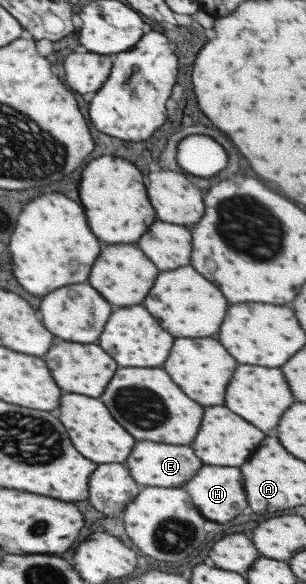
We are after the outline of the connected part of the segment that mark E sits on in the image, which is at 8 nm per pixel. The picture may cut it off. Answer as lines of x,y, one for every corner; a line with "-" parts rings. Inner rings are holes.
135,442
131,454
125,460
125,466
131,478
143,487
181,488
189,482
189,478
201,468
201,460
193,456
189,446
173,446
173,444
157,444
157,442

